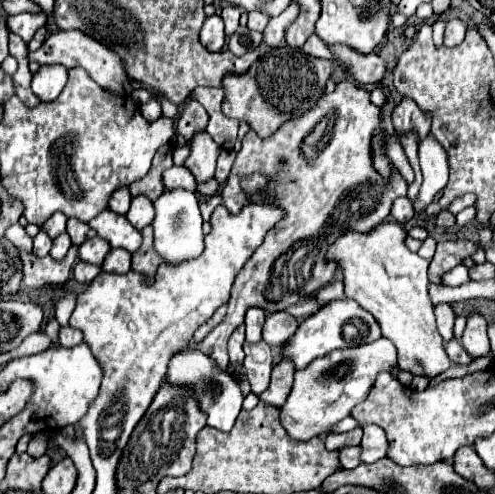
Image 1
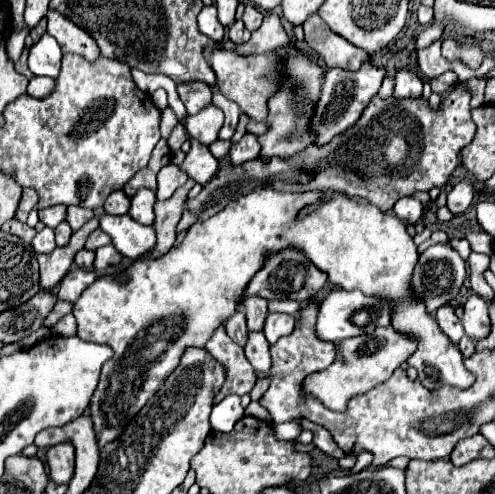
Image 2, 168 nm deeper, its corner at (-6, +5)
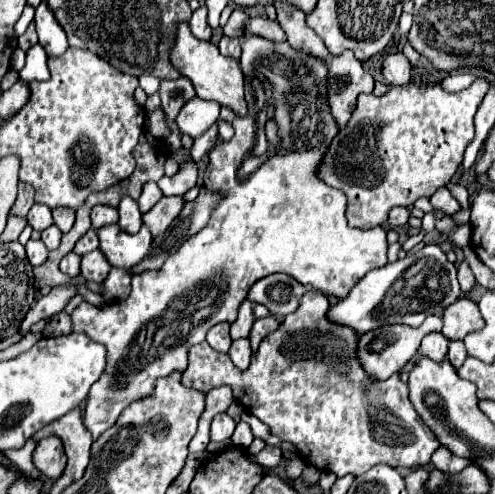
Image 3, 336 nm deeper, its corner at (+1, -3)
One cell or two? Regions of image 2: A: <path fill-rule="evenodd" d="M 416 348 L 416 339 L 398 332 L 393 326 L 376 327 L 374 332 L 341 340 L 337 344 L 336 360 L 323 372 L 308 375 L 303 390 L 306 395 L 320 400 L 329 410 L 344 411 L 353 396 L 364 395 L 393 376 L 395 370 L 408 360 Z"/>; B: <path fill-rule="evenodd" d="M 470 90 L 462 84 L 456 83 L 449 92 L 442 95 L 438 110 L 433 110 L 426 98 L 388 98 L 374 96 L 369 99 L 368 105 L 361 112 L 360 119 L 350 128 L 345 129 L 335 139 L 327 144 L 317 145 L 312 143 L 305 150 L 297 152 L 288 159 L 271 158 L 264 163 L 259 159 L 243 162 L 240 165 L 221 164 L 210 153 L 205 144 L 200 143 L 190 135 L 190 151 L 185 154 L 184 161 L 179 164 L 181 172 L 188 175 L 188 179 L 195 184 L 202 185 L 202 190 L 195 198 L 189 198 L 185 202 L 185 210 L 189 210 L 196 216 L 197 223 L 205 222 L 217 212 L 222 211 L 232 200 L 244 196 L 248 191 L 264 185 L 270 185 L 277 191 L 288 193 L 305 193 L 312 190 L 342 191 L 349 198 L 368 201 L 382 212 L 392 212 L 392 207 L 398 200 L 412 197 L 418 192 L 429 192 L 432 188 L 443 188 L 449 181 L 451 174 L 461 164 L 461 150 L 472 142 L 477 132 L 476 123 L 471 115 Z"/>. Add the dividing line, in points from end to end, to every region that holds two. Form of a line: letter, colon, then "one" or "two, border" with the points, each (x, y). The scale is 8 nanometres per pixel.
A: one
B: two, border (220, 163), (217, 172), (203, 187)

